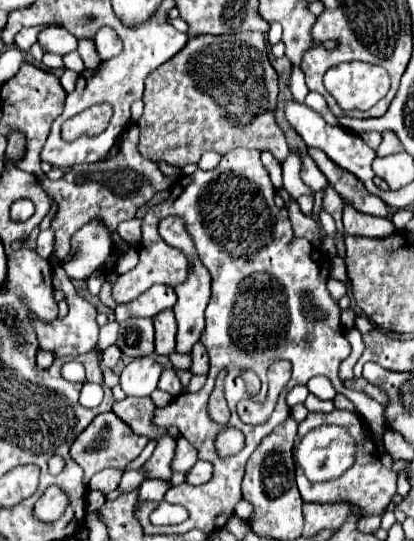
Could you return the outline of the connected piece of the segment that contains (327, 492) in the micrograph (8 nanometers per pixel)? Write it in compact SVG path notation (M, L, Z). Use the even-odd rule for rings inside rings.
M334 410L330 414L322 414L322 412L310 412L306 416L304 422L300 422L300 428L298 428L298 436L296 438L302 438L304 434L308 434L310 430L318 428L318 426L324 426L324 424L334 424L334 426L344 426L350 430L350 434L356 438L356 444L358 444L358 452L356 452L356 462L354 466L342 474L338 480L328 480L328 482L320 482L320 484L312 484L306 480L304 472L300 468L296 468L296 482L298 482L298 490L300 490L300 496L304 502L318 502L318 504L324 504L324 502L352 502L352 504L358 504L362 508L362 512L366 516L372 516L372 514L384 514L384 508L390 504L390 500L394 498L396 494L396 472L388 470L386 466L382 466L380 458L378 458L378 450L376 450L376 442L374 442L374 436L368 428L368 424L356 414L356 412L348 412L348 410Z

